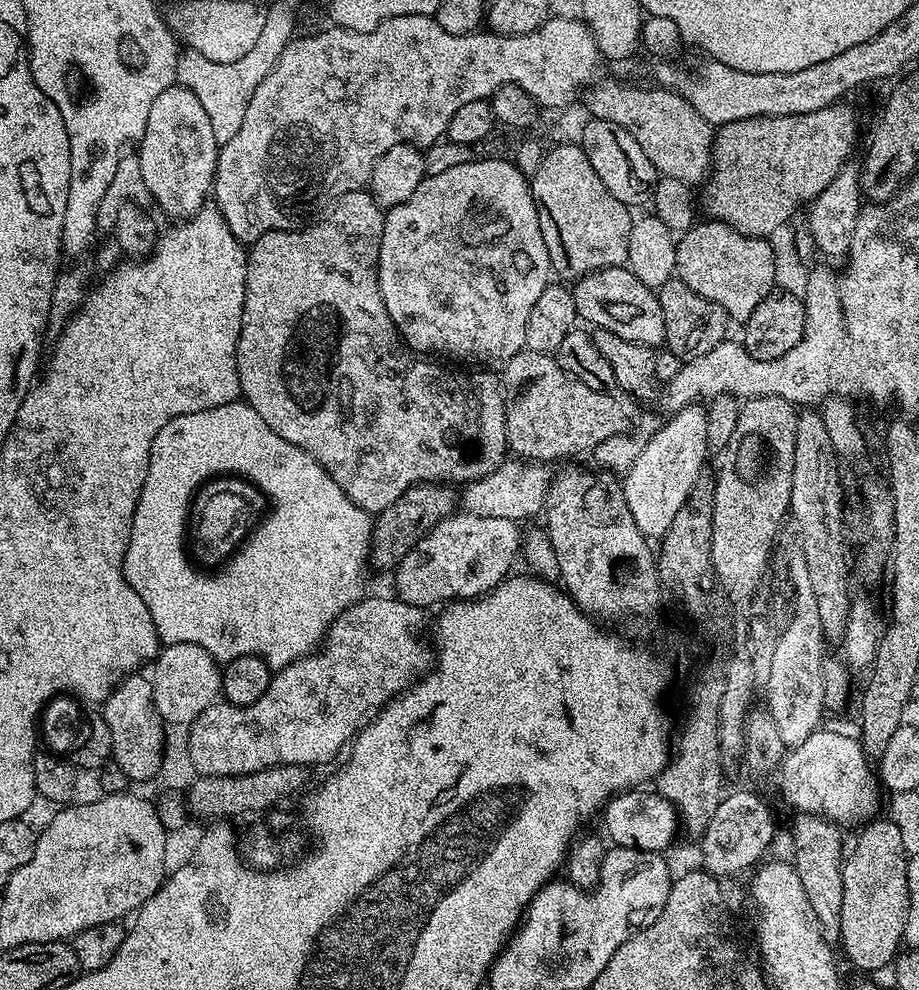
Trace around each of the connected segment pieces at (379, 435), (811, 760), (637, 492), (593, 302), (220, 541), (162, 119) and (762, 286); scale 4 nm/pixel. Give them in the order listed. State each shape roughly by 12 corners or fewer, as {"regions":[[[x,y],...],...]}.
{"regions":[[[385,209],[247,249],[243,399],[379,514],[506,460],[504,385],[404,343]],[[818,730],[785,751],[797,813],[863,825],[877,773],[855,735]],[[707,411],[671,413],[623,473],[626,506],[663,538],[710,456]],[[626,266],[571,285],[577,317],[630,342],[664,344],[660,297]],[[209,479],[190,505],[191,555],[223,564],[265,512],[255,484]],[[188,88],[162,90],[138,141],[155,207],[183,222],[218,145]],[[711,218],[676,242],[675,275],[748,321],[775,252]]]}

